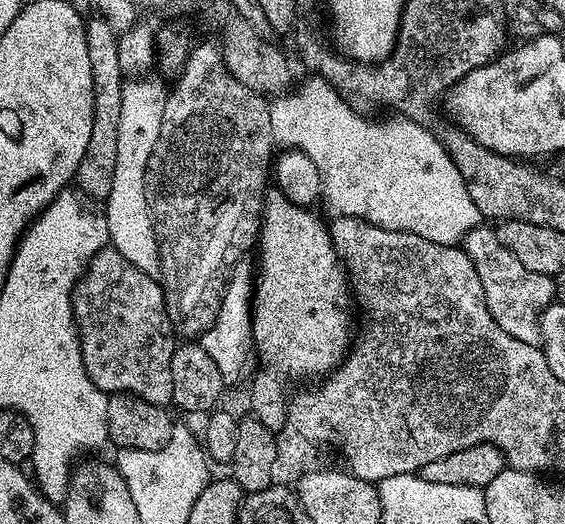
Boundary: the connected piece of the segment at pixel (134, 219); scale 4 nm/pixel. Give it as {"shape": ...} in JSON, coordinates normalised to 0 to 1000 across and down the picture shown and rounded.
{"shape":[[[250,149],[250,168],[234,168],[223,158],[218,172],[218,225],[211,225],[211,286],[204,307],[204,342],[196,347],[196,370],[184,376],[182,403],[193,466],[204,479],[257,525],[283,529],[285,496],[278,448],[271,437],[271,410],[257,382],[257,326],[281,263],[281,240],[288,233],[292,191],[278,191],[278,168],[257,168]]]}

